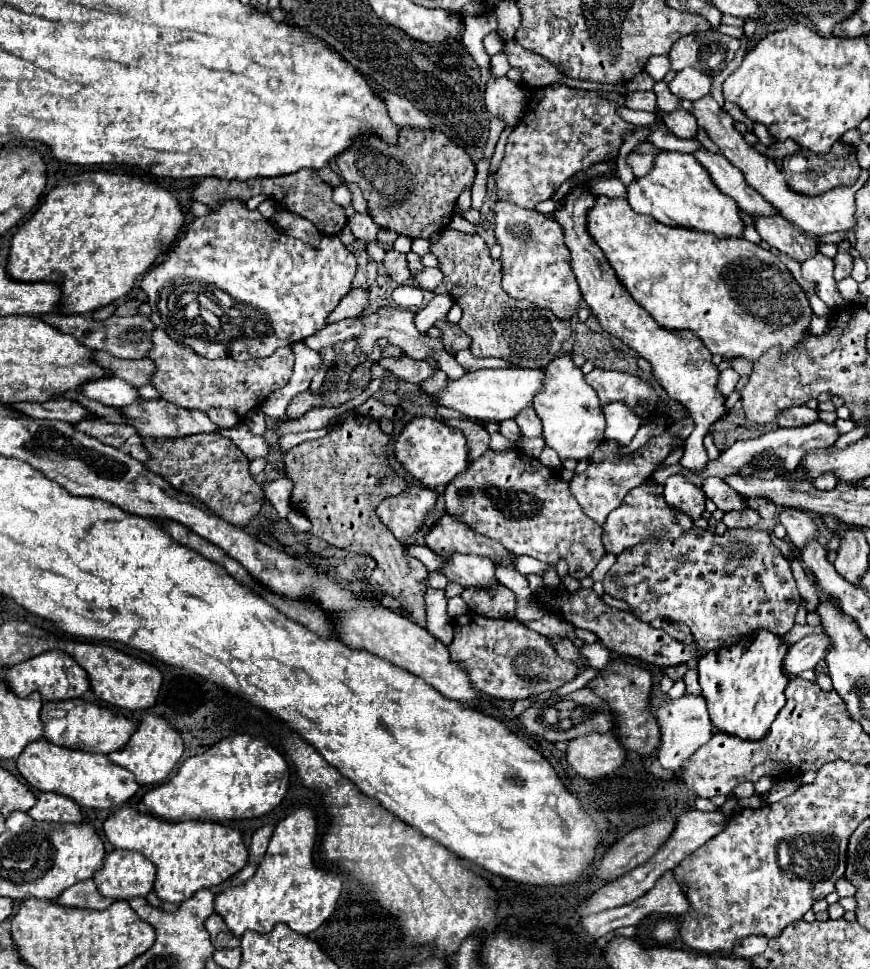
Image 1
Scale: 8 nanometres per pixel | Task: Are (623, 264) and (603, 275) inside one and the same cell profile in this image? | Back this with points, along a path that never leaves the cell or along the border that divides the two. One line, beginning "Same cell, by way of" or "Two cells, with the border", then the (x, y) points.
Two cells, with the border (588, 222), (590, 236), (602, 248), (607, 261), (615, 270), (615, 275), (626, 287), (626, 290), (630, 292), (632, 298), (649, 313)

